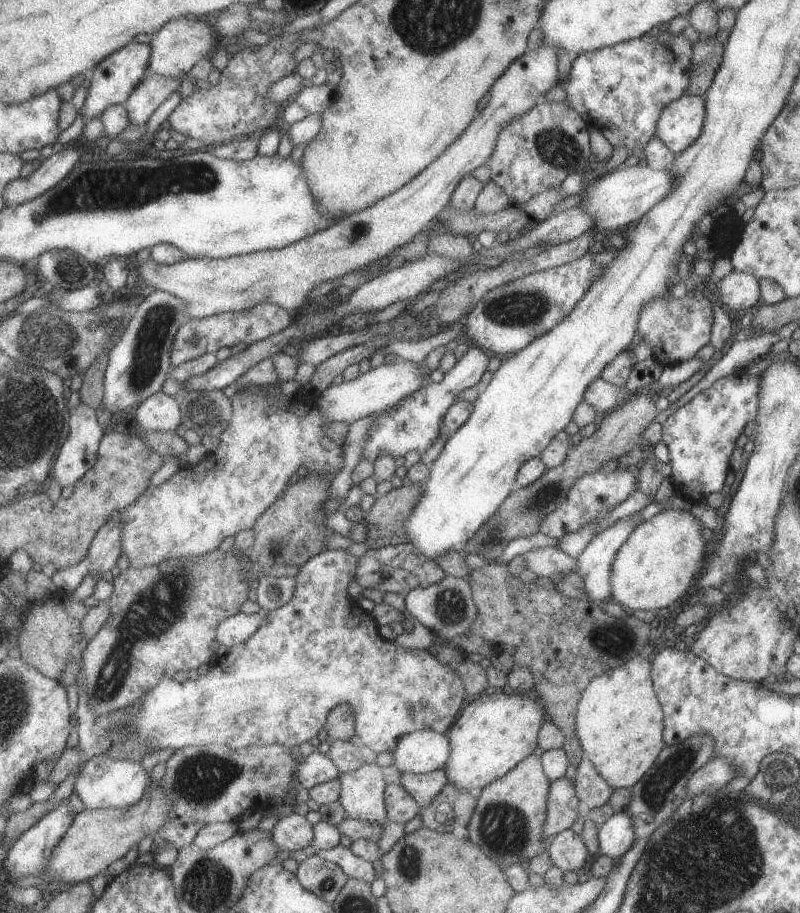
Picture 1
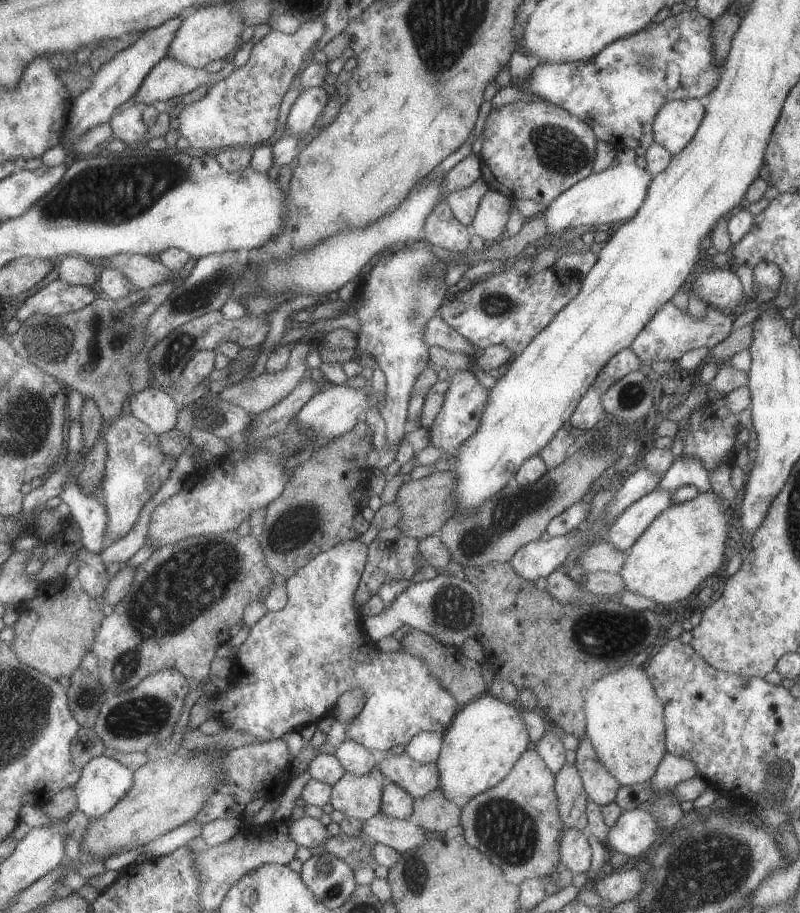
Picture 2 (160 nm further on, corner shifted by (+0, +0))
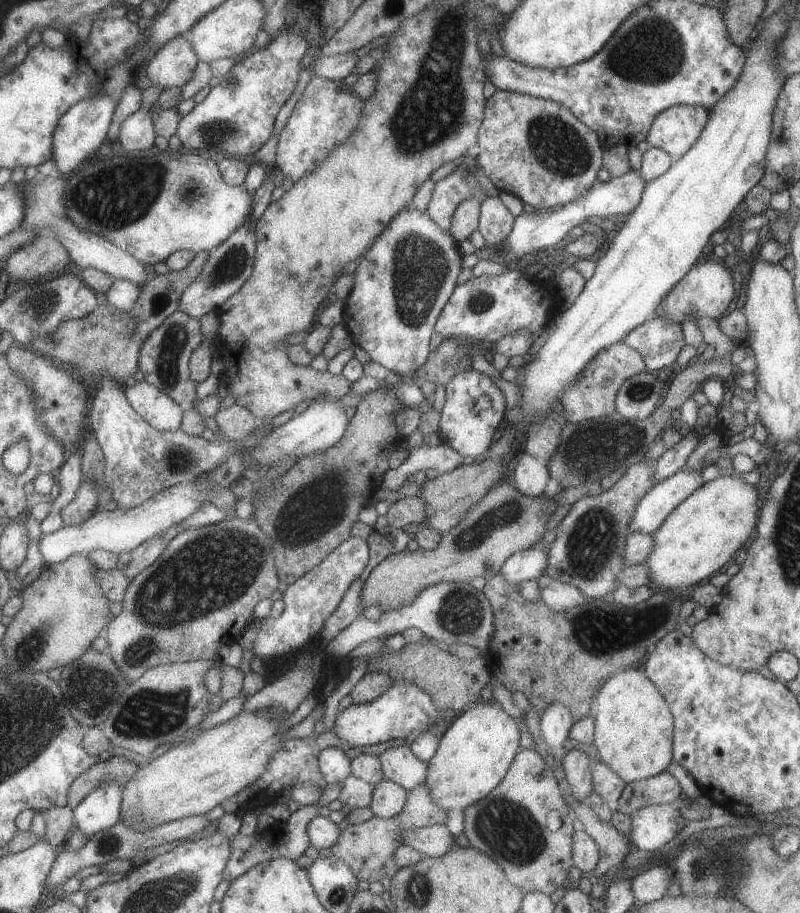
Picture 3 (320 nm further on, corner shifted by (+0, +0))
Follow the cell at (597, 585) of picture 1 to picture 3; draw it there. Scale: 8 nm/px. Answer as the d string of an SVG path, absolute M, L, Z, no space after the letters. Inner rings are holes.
M691 469L678 470L655 483L637 503L628 532L655 532L669 513L703 483L701 471Z

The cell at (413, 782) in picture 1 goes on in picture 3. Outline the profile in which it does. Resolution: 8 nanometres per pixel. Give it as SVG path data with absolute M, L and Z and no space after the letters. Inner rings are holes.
M407 745L387 748L378 759L382 778L400 784L406 791L424 782L428 763L420 761Z

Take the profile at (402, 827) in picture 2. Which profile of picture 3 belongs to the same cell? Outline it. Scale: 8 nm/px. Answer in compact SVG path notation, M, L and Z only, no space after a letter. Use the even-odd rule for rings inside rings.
M444 824L407 829L402 831L403 844L407 844L427 857L443 856L457 846L453 835Z

